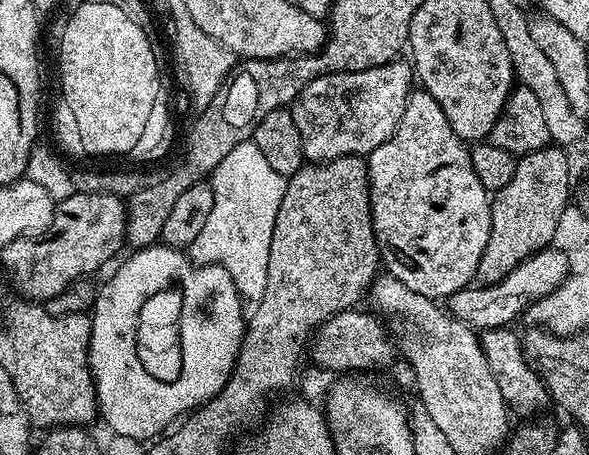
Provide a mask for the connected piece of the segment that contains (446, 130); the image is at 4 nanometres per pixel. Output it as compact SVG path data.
M420 89L417 96L412 96L405 104L405 112L389 140L381 144L373 153L366 155L367 175L369 176L369 188L371 189L371 219L373 220L373 232L375 243L379 245L379 256L386 273L392 274L405 288L413 288L413 292L421 292L421 296L432 300L446 300L453 292L465 290L476 281L481 264L481 256L485 252L485 244L489 244L489 228L491 227L491 198L489 191L477 180L477 172L473 172L473 160L468 143L453 132L453 124L441 112L441 104L429 96L429 92Z

